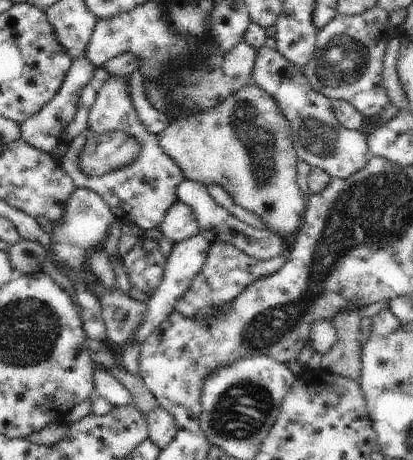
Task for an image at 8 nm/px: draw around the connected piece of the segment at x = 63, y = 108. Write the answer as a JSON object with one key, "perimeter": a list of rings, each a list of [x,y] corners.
{"perimeter":[[[74,58],[67,77],[62,83],[58,94],[48,103],[37,115],[30,117],[21,124],[21,139],[28,143],[31,147],[54,155],[56,159],[60,155],[56,155],[56,147],[62,143],[63,132],[66,127],[75,119],[82,91],[91,84],[94,78],[95,60],[84,58]]]}

